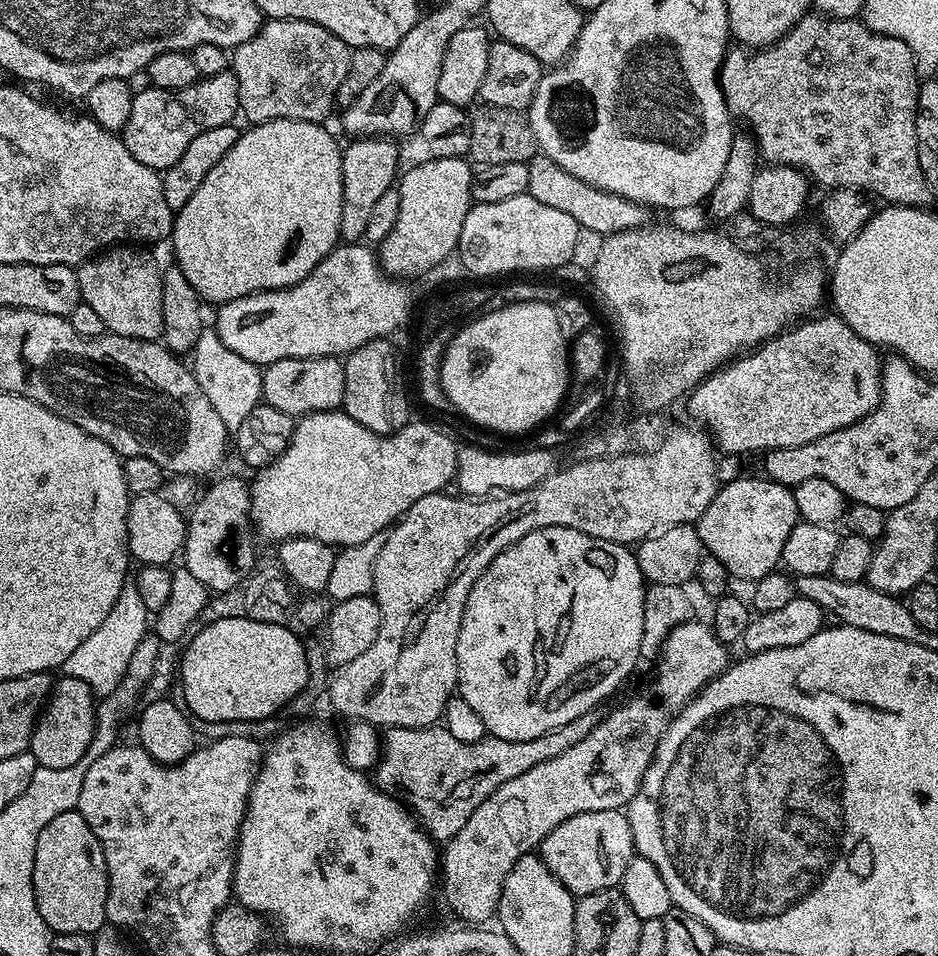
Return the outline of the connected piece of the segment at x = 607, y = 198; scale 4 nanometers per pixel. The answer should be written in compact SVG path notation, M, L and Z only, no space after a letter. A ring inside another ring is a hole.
M546 155L533 156L527 165L530 170L527 195L538 198L538 202L554 210L563 210L565 214L570 214L585 233L597 232L597 237L603 238L614 232L642 228L649 223L650 212L645 205L635 204L633 200L627 200L618 194L610 194L606 190L598 190L582 182L582 178L574 178L574 174L562 170L558 162L554 162Z

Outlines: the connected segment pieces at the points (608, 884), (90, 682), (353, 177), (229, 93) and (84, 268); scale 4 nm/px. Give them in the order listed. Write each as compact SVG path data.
M619 808L579 812L574 814L574 818L566 818L566 822L554 826L554 830L546 834L546 838L540 843L538 855L546 862L550 874L554 874L554 878L558 878L558 882L562 882L562 886L566 886L566 890L570 890L577 898L594 894L598 890L617 887L634 855L634 838L630 830L630 822L627 815Z
M135 583L125 584L114 606L110 606L110 614L106 614L106 618L102 618L102 623L94 629L94 634L89 634L77 646L74 654L66 658L62 666L63 675L78 678L78 682L86 682L92 695L97 698L110 695L118 682L122 682L126 666L130 666L130 657L134 650L138 650L138 642L142 642L142 638L149 635L148 620L150 613L146 610L142 594L138 594Z
M365 136L353 139L352 144L344 144L342 158L342 226L340 239L344 242L364 240L370 213L381 194L386 194L398 180L401 171L400 152L396 149L397 141L382 136Z
M231 70L197 78L190 86L173 92L150 87L133 95L132 113L122 129L122 139L126 150L130 150L142 166L150 166L162 174L182 158L193 138L205 130L214 130L214 126L233 123L239 112L238 78Z
M112 246L107 250L101 251L99 254L87 259L83 264L76 268L76 277L78 278L78 286L80 287L80 298L83 303L88 304L100 317L104 323L105 329L113 336L125 336L126 338L138 338L139 340L155 340L159 341L164 334L164 315L162 314L162 271L161 265L156 265L150 257L147 256L147 251L141 250L136 246Z

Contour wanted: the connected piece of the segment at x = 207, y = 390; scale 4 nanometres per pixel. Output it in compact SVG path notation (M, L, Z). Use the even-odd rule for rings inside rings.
M205 328L199 335L198 342L192 351L192 369L196 381L202 388L214 410L218 411L218 416L222 419L223 425L234 434L242 422L249 417L251 410L261 403L263 392L261 390L261 369L244 358L239 358L238 354L222 345L222 340L218 338L215 329Z

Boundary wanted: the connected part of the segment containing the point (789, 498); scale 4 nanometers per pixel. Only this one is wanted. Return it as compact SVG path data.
M744 476L741 480L732 480L728 485L717 487L716 497L706 506L706 510L698 521L700 540L704 543L707 555L718 558L722 566L726 566L729 577L747 582L761 580L766 574L777 571L782 561L782 546L786 546L786 538L790 538L790 530L798 522L796 503L792 489L767 478L755 480L752 476Z

